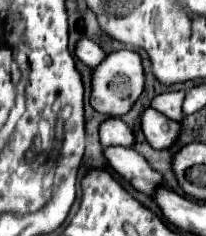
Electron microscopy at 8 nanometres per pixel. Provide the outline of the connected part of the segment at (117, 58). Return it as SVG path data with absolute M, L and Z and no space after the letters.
M116 50L106 54L106 58L92 70L92 94L90 104L96 112L102 112L106 116L122 116L126 114L136 98L144 90L144 72L140 54L132 50Z

